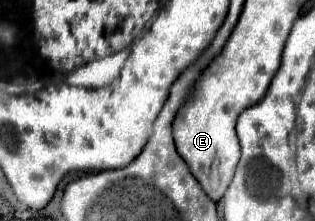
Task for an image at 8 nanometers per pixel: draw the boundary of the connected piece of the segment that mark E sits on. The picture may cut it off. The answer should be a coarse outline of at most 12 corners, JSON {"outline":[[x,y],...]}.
{"outline":[[235,28],[173,122],[213,202],[241,156],[291,28]]}

